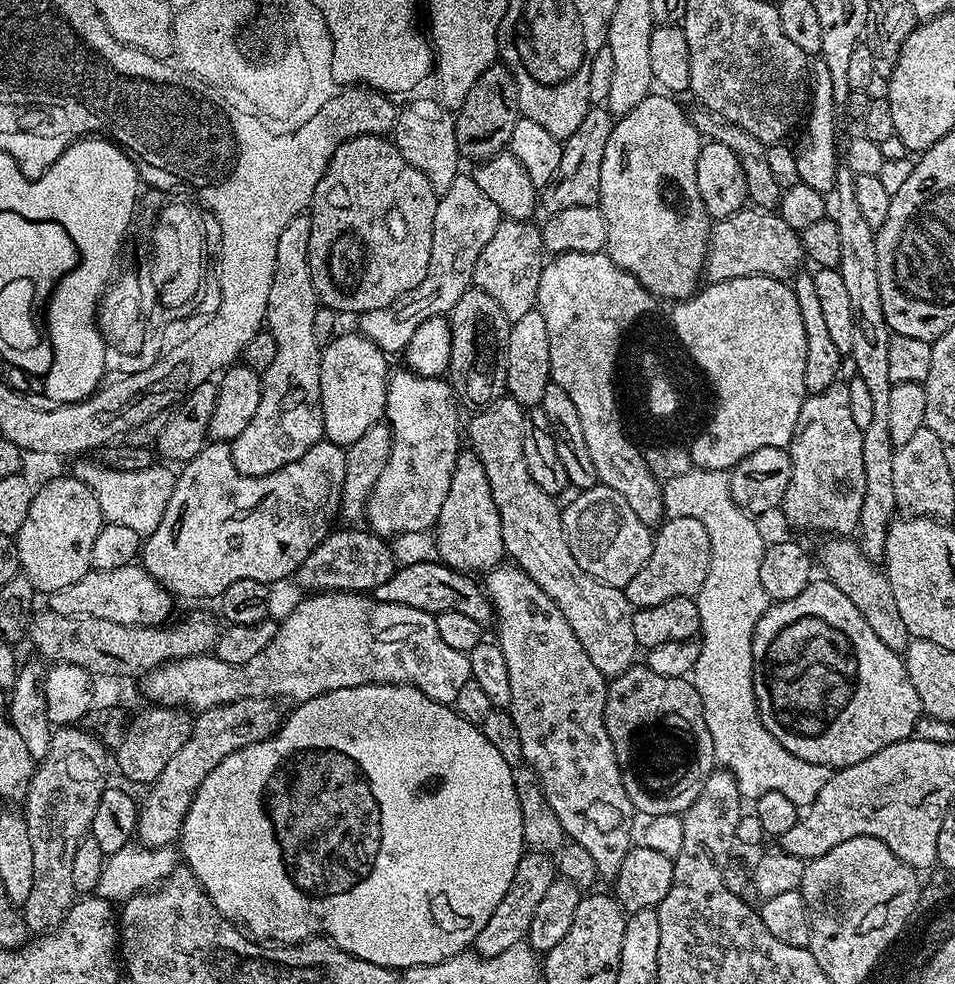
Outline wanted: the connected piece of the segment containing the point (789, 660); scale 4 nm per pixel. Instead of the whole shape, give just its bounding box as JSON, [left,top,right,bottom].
[752,578,922,770]

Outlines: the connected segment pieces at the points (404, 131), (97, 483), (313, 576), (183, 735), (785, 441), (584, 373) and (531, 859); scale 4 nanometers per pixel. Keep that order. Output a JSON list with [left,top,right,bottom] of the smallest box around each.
[[394,99,462,194],[70,459,177,538],[294,526,397,594],[114,704,193,786],[670,276,806,472],[536,251,665,526],[474,850,558,956]]

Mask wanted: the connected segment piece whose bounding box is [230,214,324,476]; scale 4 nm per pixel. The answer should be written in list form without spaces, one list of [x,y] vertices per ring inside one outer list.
[[[305,214],[296,217],[292,221],[292,225],[282,234],[282,238],[278,242],[278,254],[276,255],[276,269],[274,270],[274,282],[270,286],[270,302],[268,303],[268,315],[266,317],[267,331],[272,333],[276,350],[274,352],[274,362],[270,362],[270,366],[263,372],[260,377],[260,401],[258,402],[258,410],[254,414],[254,418],[250,418],[250,426],[246,426],[246,430],[242,430],[242,434],[238,434],[236,440],[231,441],[232,457],[234,458],[234,466],[240,472],[241,476],[265,476],[274,470],[278,470],[282,466],[286,466],[290,462],[294,462],[298,458],[302,458],[302,454],[306,454],[306,450],[310,450],[310,446],[314,446],[324,436],[324,419],[322,418],[322,402],[320,401],[320,354],[322,345],[314,338],[314,314],[318,307],[316,291],[314,290],[314,282],[310,278],[310,230],[312,229],[311,215]]]

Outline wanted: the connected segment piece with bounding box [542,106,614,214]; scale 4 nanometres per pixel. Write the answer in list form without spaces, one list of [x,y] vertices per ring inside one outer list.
[[[589,107],[578,130],[563,141],[562,162],[558,162],[558,174],[542,190],[542,208],[551,214],[558,210],[570,210],[570,206],[597,206],[600,202],[602,182],[602,154],[606,154],[606,142],[610,142],[614,117],[607,107]]]

